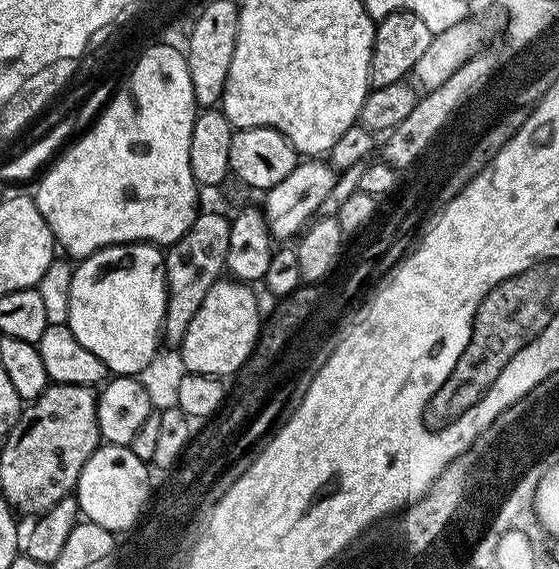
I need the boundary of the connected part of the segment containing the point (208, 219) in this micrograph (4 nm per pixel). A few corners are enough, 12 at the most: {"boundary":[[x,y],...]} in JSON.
{"boundary":[[203,210],[165,248],[162,335],[184,341],[223,278],[230,219]]}

